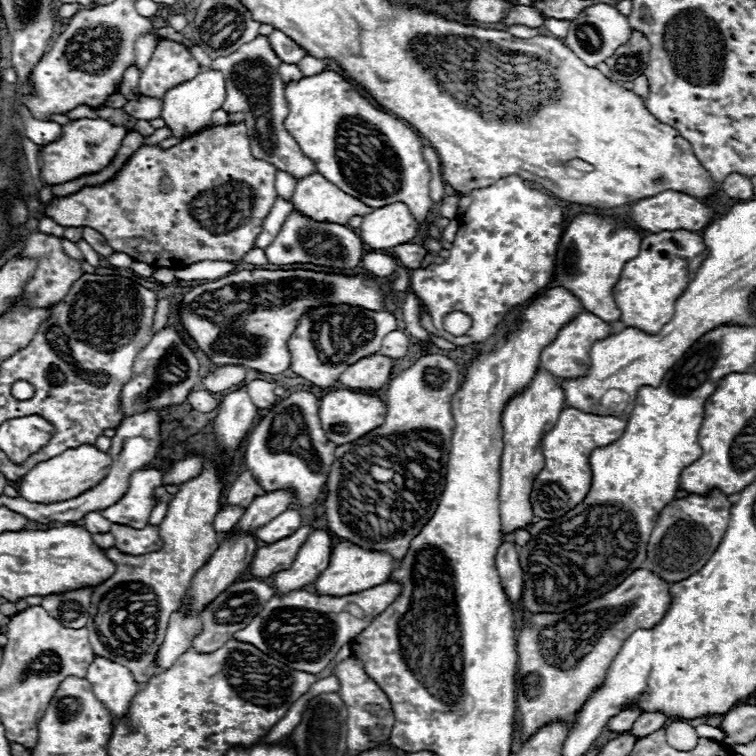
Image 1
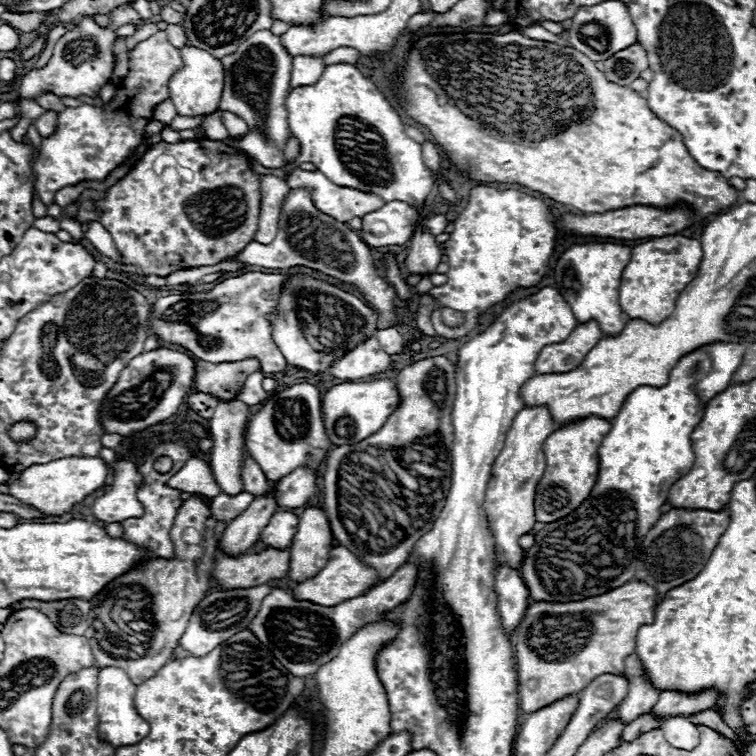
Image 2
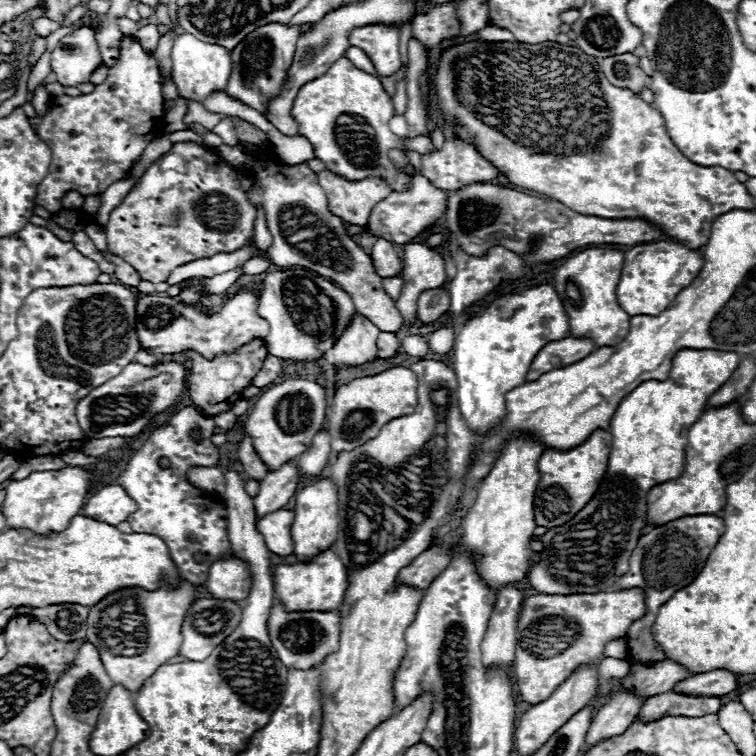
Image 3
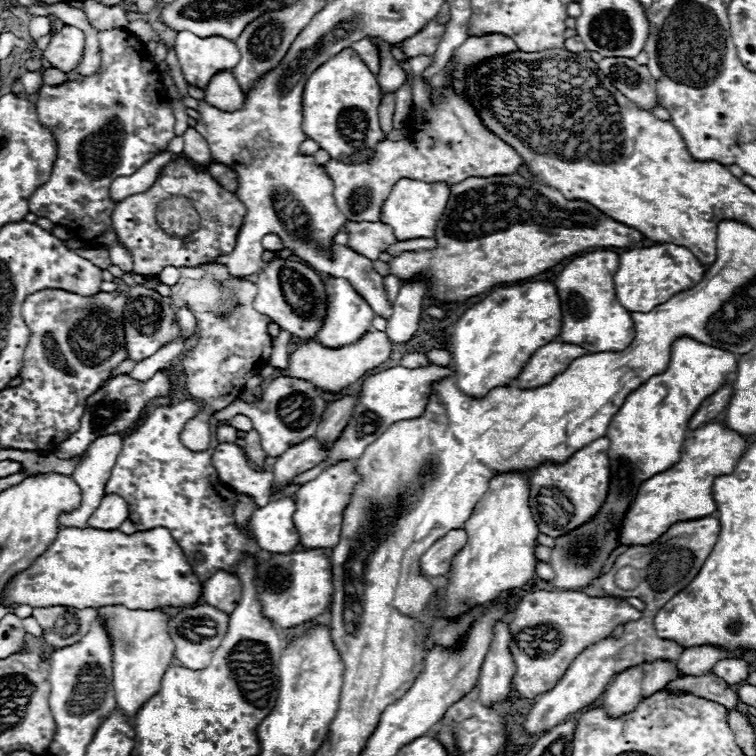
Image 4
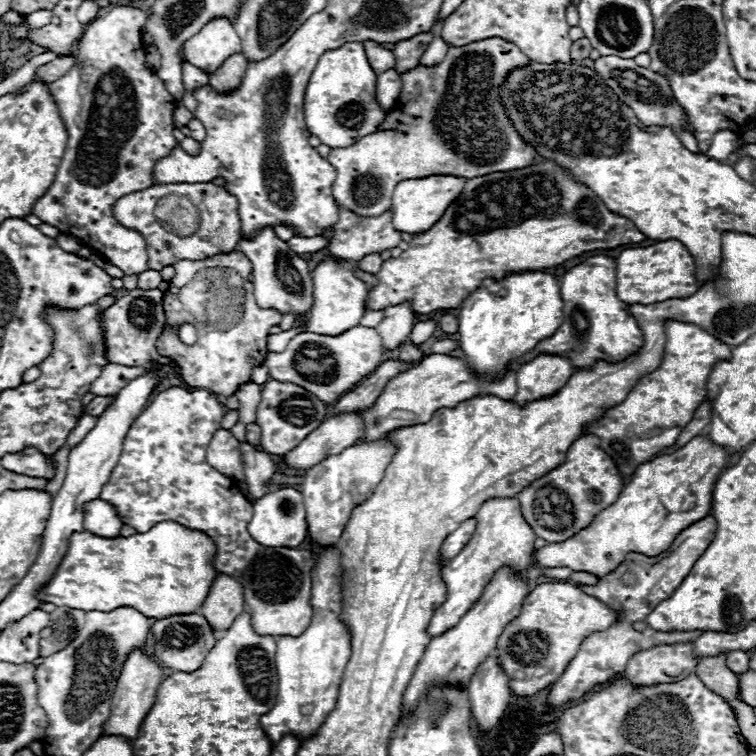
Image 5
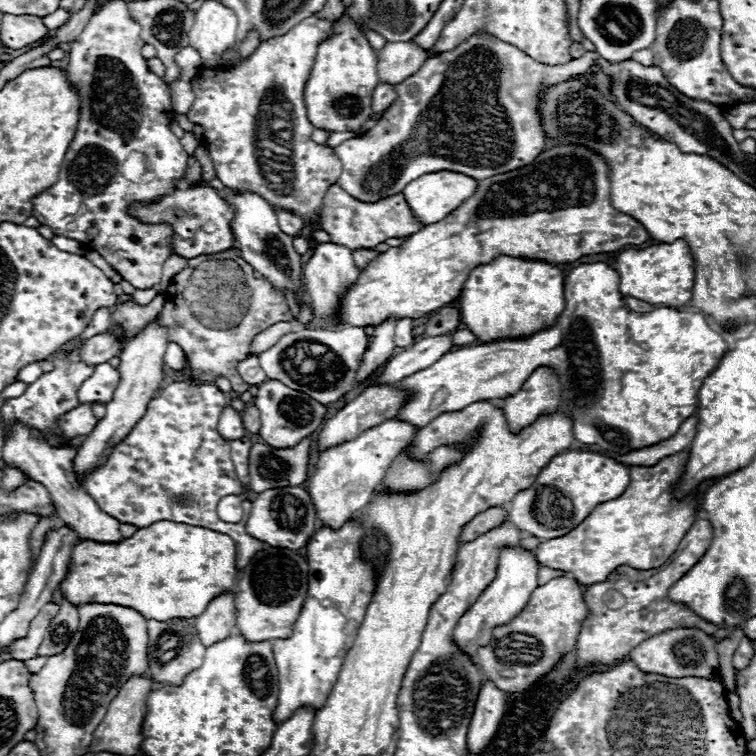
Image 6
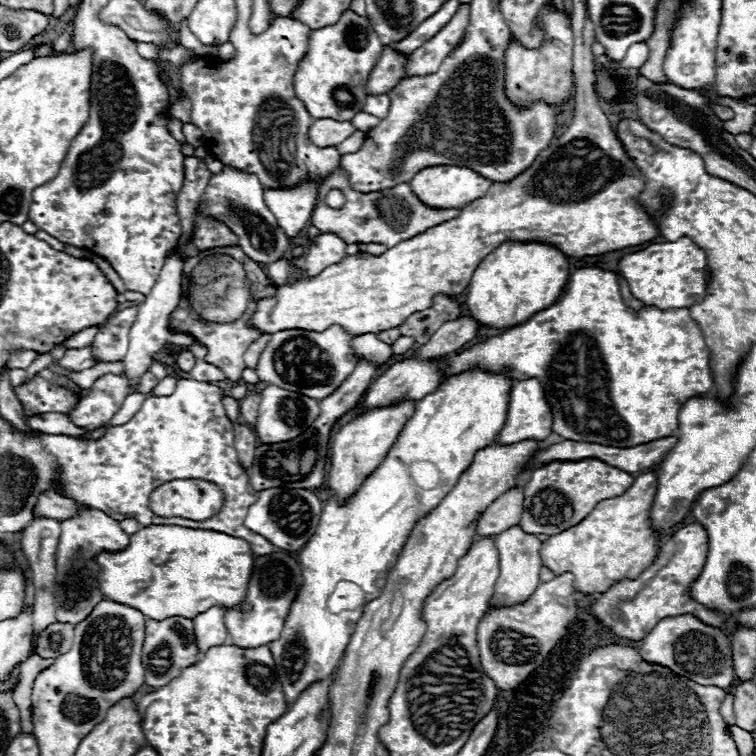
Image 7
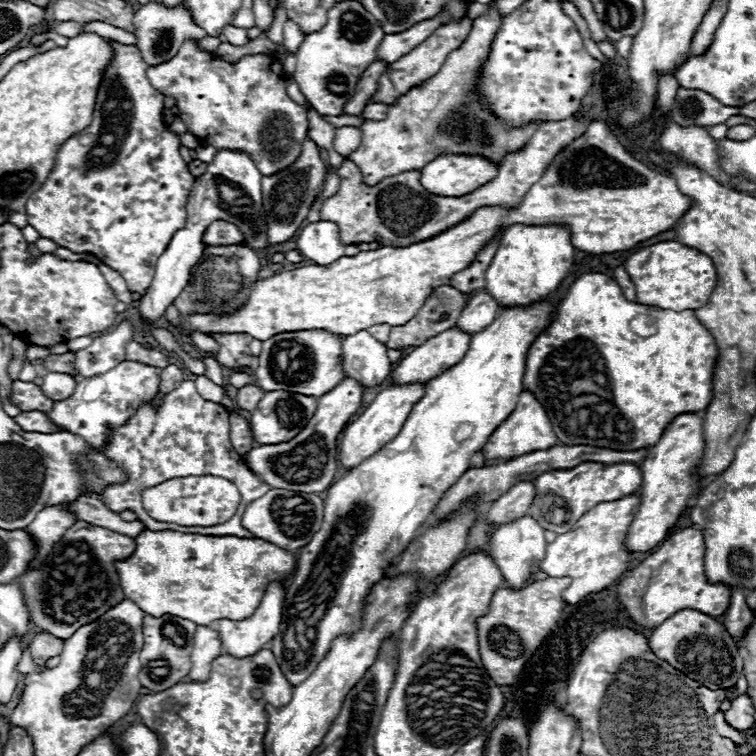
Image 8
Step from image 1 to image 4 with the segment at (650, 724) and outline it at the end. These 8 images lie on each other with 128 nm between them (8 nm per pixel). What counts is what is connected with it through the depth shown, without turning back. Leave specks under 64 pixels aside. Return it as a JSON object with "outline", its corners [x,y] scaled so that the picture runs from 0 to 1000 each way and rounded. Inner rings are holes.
{"outline":[[[958,870],[944,878],[942,892],[955,897],[963,907],[974,907],[989,897],[989,878],[981,870]]]}

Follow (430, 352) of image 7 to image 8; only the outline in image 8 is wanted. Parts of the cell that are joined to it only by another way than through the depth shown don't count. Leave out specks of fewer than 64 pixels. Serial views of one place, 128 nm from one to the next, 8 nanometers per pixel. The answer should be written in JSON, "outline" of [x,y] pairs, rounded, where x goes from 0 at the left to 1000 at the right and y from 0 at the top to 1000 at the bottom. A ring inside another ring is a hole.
{"outline":[[[630,386],[630,392],[616,402],[603,423],[603,434],[616,442],[632,442],[640,431],[648,431],[656,421],[659,402],[643,386]]]}

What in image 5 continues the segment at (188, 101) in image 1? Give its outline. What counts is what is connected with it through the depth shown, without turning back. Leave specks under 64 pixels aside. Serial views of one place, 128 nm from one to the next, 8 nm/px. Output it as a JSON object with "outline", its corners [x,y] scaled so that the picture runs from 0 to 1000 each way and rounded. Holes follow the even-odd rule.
{"outline":[[[286,24],[275,29],[275,34],[265,40],[265,45],[243,56],[241,77],[249,85],[270,93],[272,98],[280,98],[307,71],[317,71],[317,69],[320,69],[320,61],[310,34],[296,24]]]}

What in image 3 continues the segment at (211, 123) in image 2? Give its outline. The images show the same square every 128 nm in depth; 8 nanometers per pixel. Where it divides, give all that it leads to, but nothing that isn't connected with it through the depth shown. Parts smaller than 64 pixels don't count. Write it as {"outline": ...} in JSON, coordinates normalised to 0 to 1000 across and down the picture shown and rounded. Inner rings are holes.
{"outline":[[[294,159],[291,164],[286,164],[280,169],[280,175],[288,177],[296,185],[296,190],[302,190],[302,193],[312,193],[315,190],[315,183],[312,183],[312,175],[310,175],[310,164],[304,159]]]}

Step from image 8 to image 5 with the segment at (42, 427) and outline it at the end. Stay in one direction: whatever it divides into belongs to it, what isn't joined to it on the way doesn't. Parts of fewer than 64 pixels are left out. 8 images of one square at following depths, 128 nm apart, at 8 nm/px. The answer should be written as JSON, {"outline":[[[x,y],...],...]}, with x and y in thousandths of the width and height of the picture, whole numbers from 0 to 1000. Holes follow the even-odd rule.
{"outline":[[[127,524],[119,534],[116,534],[116,540],[114,540],[114,545],[116,548],[122,548],[122,550],[135,550],[135,545],[148,534],[153,529],[153,524]]]}

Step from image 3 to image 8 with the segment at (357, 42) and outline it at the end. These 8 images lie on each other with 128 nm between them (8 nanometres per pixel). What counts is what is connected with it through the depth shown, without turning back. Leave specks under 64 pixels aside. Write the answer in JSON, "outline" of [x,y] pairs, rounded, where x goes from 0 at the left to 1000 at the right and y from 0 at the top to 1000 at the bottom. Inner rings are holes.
{"outline":[[[492,135],[481,143],[481,156],[484,159],[508,159],[511,151],[513,151],[513,140],[505,138],[505,135]]]}

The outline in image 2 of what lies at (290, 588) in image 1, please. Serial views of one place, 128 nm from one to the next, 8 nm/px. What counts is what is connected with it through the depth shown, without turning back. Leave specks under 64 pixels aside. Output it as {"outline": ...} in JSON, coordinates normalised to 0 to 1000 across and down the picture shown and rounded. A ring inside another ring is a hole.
{"outline":[[[423,669],[405,672],[397,680],[394,704],[386,714],[381,765],[386,770],[399,770],[402,765],[413,765],[413,759],[421,759],[434,746],[439,714],[442,709],[437,701],[437,690]]]}

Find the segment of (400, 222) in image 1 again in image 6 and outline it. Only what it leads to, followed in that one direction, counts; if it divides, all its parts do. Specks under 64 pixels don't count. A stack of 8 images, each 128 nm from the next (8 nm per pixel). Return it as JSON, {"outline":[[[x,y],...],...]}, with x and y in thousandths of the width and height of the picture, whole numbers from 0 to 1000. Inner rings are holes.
{"outline":[[[582,225],[582,228],[571,228],[571,230],[561,230],[550,238],[545,238],[534,251],[534,262],[537,270],[542,272],[548,288],[558,296],[574,296],[579,291],[585,291],[587,286],[593,286],[598,278],[603,278],[616,262],[622,262],[630,251],[630,238],[608,230],[608,228],[593,228],[593,225]]]}

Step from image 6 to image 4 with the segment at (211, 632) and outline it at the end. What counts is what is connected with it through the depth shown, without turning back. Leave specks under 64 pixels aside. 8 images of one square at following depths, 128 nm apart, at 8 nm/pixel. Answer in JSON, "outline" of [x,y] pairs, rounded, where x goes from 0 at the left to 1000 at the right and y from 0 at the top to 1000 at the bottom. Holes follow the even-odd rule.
{"outline":[[[288,754],[286,759],[280,759],[270,770],[267,788],[278,802],[286,802],[286,804],[304,812],[317,796],[320,775],[317,775],[317,767],[312,759],[304,759],[299,754]]]}

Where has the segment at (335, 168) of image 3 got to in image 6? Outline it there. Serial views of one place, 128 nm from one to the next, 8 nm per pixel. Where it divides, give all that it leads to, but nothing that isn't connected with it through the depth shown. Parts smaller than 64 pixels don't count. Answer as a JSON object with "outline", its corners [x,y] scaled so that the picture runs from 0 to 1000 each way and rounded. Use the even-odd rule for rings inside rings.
{"outline":[[[455,24],[444,32],[444,45],[421,61],[421,71],[402,114],[402,138],[415,169],[431,175],[476,175],[481,161],[497,159],[492,146],[492,119],[500,114],[497,69],[489,63],[476,37]],[[458,130],[458,143],[444,143]]]}

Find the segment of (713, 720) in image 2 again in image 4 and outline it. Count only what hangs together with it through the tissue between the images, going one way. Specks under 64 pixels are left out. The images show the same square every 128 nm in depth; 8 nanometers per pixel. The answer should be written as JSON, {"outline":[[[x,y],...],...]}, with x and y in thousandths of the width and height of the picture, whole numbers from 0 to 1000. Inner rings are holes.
{"outline":[[[931,892],[931,894],[907,894],[907,897],[897,897],[884,902],[884,907],[878,910],[886,918],[899,918],[899,915],[913,915],[918,921],[950,929],[955,934],[960,934],[963,939],[974,939],[976,931],[976,918],[968,907],[963,907],[958,899],[942,894],[942,892]]]}

